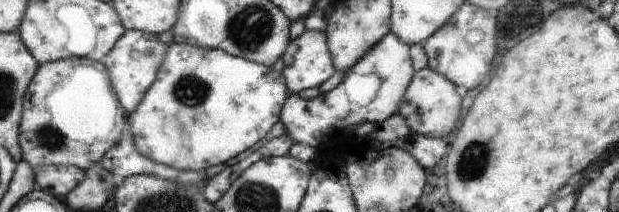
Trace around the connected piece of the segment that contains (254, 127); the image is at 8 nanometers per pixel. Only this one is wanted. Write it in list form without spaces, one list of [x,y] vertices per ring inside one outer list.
[[[173,42],[167,48],[165,62],[159,70],[159,80],[155,80],[143,98],[143,104],[129,116],[129,120],[135,134],[135,144],[145,156],[177,170],[203,172],[211,166],[229,162],[263,140],[281,120],[289,98],[291,88],[287,88],[287,76],[283,72],[275,72],[269,66],[245,58],[235,58],[223,50],[207,50]]]

